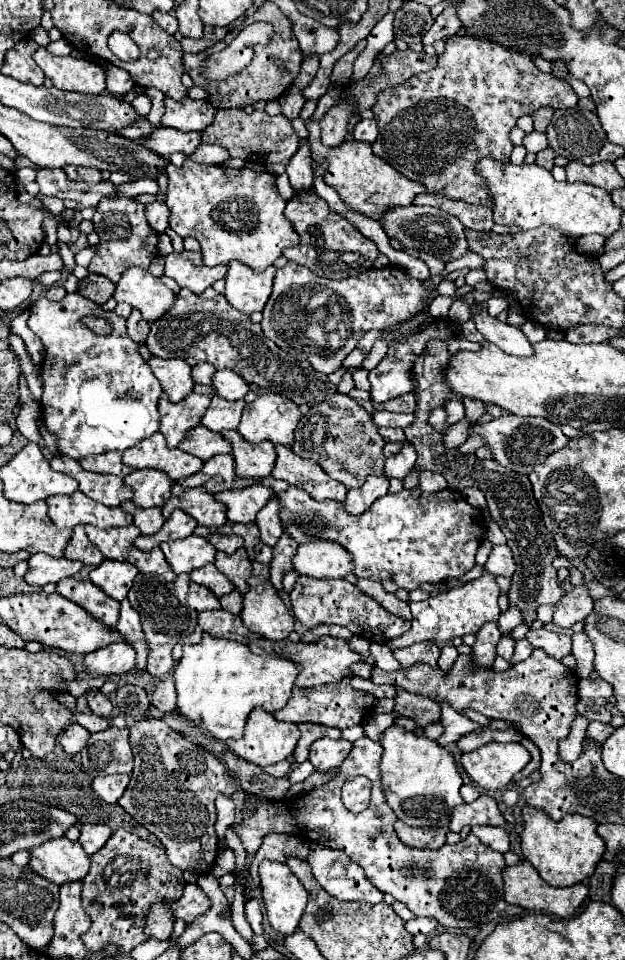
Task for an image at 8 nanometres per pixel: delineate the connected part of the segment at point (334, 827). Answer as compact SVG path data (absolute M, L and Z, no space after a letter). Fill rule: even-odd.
M367 736L359 738L357 742L353 742L351 754L339 766L337 778L301 796L285 800L257 800L255 812L243 818L237 826L233 826L233 832L241 838L249 854L255 854L263 838L273 832L299 836L325 848L341 850L365 870L369 882L375 888L407 904L415 916L435 918L445 928L473 928L485 924L487 920L497 920L503 914L523 914L519 906L509 906L503 900L503 854L483 846L473 832L467 836L467 840L461 840L455 846L445 844L437 850L409 848L397 838L393 830L397 818L393 816L393 810L385 804L385 796L381 792L381 752L383 748L379 742L373 742ZM355 774L367 776L373 782L371 804L359 814L349 812L341 802L341 786L347 778Z

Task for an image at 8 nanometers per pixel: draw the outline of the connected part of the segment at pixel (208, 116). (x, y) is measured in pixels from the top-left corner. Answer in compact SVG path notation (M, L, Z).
M165 98L165 114L163 114L163 126L177 128L183 132L203 132L215 116L215 108L207 100L173 100Z

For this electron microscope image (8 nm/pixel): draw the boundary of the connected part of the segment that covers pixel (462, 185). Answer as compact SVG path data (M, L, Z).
M469 34L451 36L433 70L417 74L405 84L387 88L377 96L373 114L379 124L379 136L371 146L379 158L391 164L405 178L425 184L427 192L439 192L451 200L489 206L489 192L485 192L485 182L473 172L473 164L481 158L495 158L507 164L511 154L511 128L521 116L533 114L543 106L549 106L553 110L575 108L577 94L573 92L569 82L539 72L529 56L513 48L505 48L487 38L483 40Z

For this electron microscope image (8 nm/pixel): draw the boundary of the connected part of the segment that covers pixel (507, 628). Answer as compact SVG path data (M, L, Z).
M509 608L507 612L503 612L501 616L499 616L499 630L501 630L501 634L509 634L515 626L519 626L523 620L521 620L521 612L517 612L517 608Z

